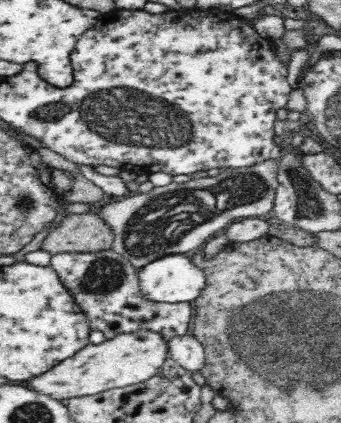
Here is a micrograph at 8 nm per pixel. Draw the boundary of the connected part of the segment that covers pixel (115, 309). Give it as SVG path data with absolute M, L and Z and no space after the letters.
M112 249L102 251L56 253L51 257L49 266L57 271L61 281L67 286L73 297L81 305L82 311L89 318L91 331L101 331L105 339L116 337L120 333L132 333L138 330L154 330L156 333L165 334L171 340L173 337L184 336L190 329L192 321L192 305L189 302L177 304L156 304L142 297L139 288L138 270L126 257Z

